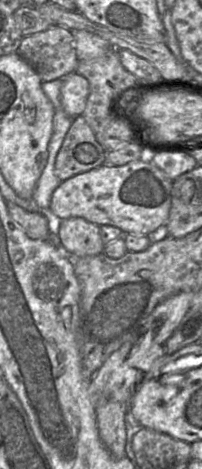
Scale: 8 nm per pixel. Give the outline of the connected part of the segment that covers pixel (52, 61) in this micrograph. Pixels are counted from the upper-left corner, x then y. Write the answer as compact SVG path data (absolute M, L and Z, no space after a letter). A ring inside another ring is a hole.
M60 26L24 36L18 54L32 66L42 82L75 72L79 62L72 31Z

